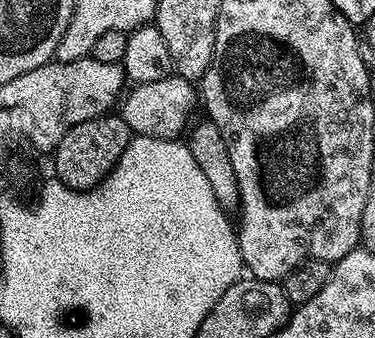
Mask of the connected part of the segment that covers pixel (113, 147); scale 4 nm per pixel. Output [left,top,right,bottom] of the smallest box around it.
[54,114,133,192]

